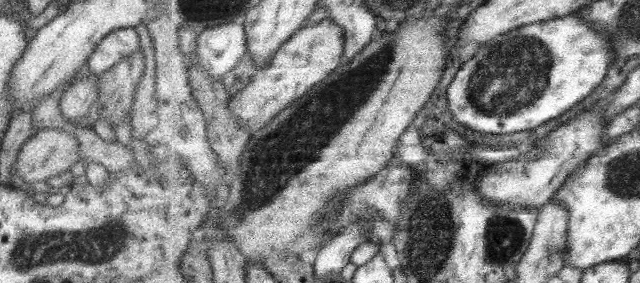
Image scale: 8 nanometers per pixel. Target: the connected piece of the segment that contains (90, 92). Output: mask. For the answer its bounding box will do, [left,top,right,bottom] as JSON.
[58,75,98,121]

